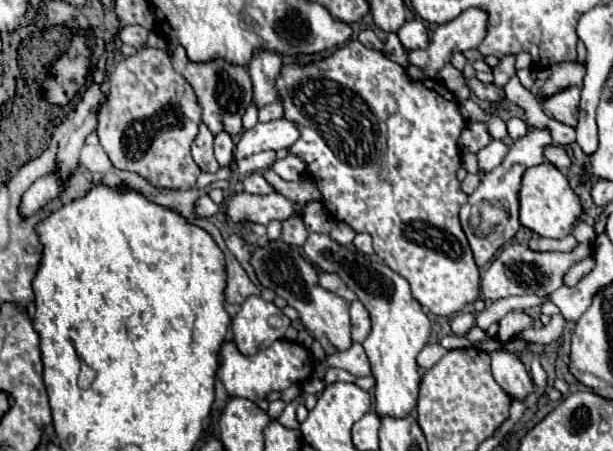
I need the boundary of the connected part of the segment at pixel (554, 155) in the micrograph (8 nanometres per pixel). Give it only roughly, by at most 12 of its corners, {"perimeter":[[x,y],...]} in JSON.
{"perimeter":[[548,147],[546,159],[560,171],[568,171],[570,157],[562,147]]}

